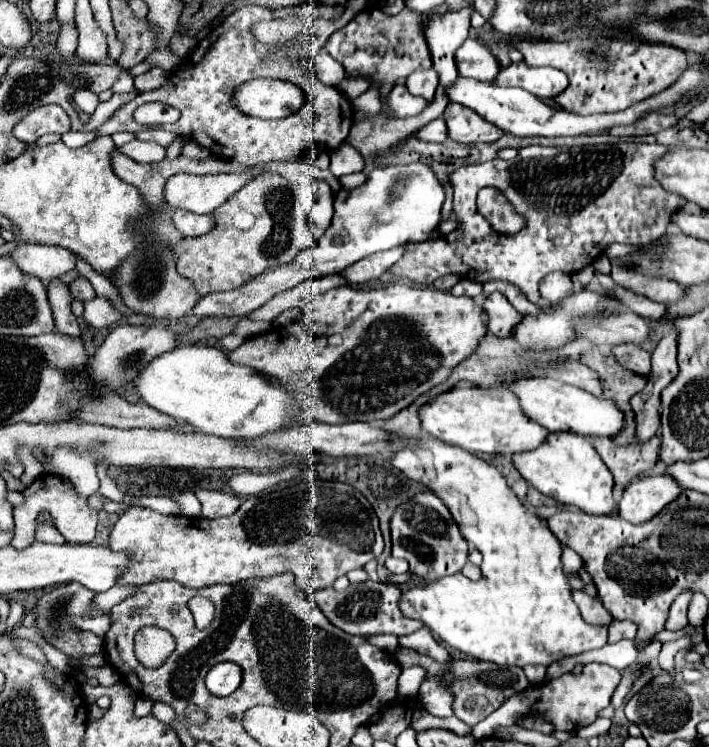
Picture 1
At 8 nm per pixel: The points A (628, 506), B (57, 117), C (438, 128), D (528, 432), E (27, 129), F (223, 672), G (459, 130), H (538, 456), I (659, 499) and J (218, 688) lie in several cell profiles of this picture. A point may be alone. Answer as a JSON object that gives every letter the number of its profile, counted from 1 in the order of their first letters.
{"A":1,"B":2,"C":3,"D":4,"E":2,"F":5,"G":6,"H":7,"I":1,"J":5}

